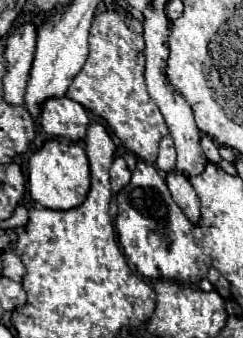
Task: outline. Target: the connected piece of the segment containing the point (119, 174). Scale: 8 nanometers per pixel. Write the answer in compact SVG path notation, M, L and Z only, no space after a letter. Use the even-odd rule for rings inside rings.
M116 158L112 168L110 168L110 178L112 178L112 192L118 194L128 182L130 182L130 170L126 168L126 162L122 158Z

